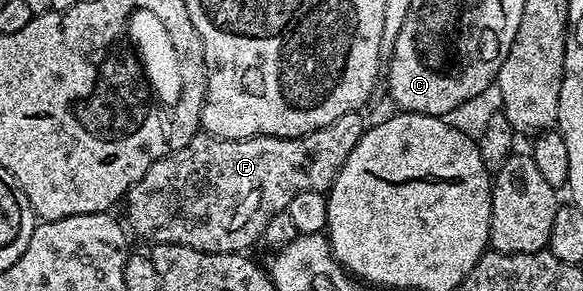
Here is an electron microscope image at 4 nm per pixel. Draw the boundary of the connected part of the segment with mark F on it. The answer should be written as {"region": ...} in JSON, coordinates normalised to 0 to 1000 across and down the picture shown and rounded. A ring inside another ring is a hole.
{"region":[[[616,385],[585,392],[578,419],[528,467],[436,467],[419,481],[381,481],[346,447],[310,515],[262,557],[256,584],[218,660],[218,756],[223,794],[261,842],[309,838],[346,866],[415,866],[436,845],[453,808],[458,766],[477,729],[492,725],[496,694],[523,653],[559,663],[578,612],[592,543],[619,488],[626,450]]]}

